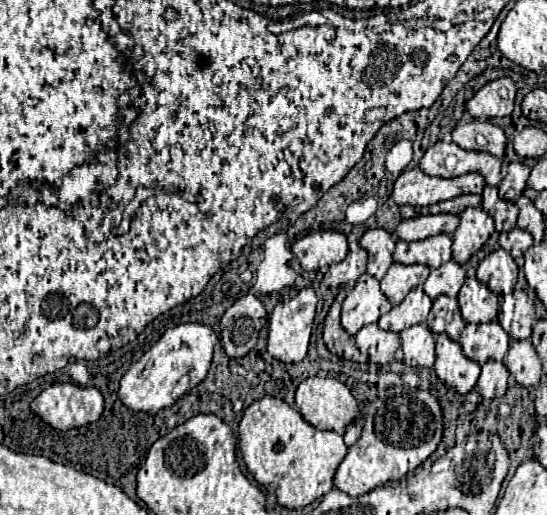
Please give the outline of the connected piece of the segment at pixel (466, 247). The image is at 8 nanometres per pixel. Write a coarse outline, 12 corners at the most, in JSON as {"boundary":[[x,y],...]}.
{"boundary":[[466,208],[452,236],[452,260],[466,264],[490,234],[494,220]]}

